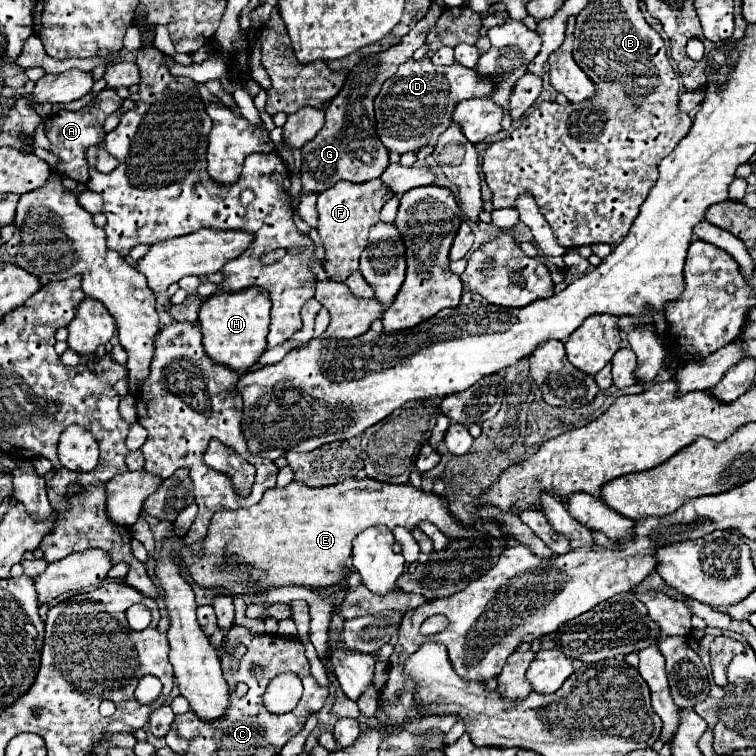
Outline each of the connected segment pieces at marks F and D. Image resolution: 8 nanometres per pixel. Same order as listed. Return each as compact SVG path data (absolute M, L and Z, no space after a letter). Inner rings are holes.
M371 179L365 183L339 181L333 187L317 195L319 211L319 237L323 239L325 249L325 271L333 281L345 281L351 273L359 269L359 257L367 245L369 229L379 221L381 207L395 195L381 179Z
M411 57L397 69L391 79L383 83L375 99L377 135L387 151L395 151L399 155L407 151L419 151L423 145L435 145L439 135L453 123L451 115L459 101L491 95L493 89L495 79L479 75L477 69L469 69L459 63L435 67L429 57Z

